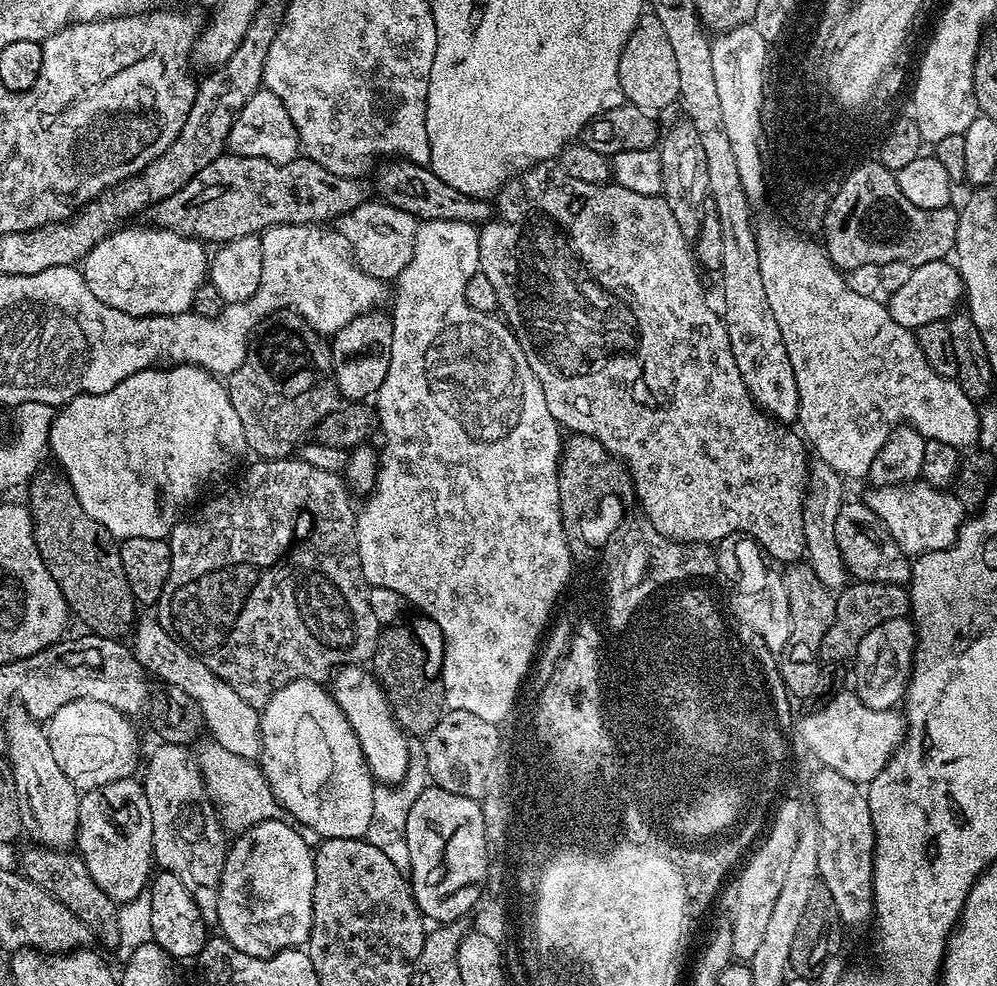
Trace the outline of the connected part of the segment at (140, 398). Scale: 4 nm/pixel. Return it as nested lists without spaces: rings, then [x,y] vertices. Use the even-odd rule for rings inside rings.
[[[179,362],[173,363],[171,366],[153,366],[141,372],[130,374],[130,378],[118,382],[118,386],[114,386],[102,394],[75,396],[73,400],[68,401],[55,413],[47,447],[50,449],[51,455],[52,452],[56,455],[57,462],[55,461],[55,463],[58,465],[59,471],[68,477],[70,486],[74,486],[74,494],[78,498],[78,502],[82,502],[82,510],[86,510],[86,514],[90,514],[90,518],[94,518],[96,522],[106,526],[106,530],[110,530],[110,534],[115,536],[117,541],[129,540],[129,538],[158,538],[162,540],[171,537],[173,528],[180,523],[185,515],[184,507],[211,480],[218,479],[243,452],[246,452],[242,418],[238,418],[238,410],[234,410],[234,402],[230,402],[227,387],[206,369],[198,368],[194,364]]]

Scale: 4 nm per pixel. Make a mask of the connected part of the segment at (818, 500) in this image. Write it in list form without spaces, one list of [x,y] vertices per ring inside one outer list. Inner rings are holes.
[[[816,462],[813,468],[807,469],[804,509],[802,510],[806,560],[812,566],[813,572],[817,575],[822,586],[829,590],[843,589],[850,580],[848,572],[844,568],[842,556],[838,554],[838,542],[834,538],[836,520],[845,507],[844,484],[845,481],[829,464]]]

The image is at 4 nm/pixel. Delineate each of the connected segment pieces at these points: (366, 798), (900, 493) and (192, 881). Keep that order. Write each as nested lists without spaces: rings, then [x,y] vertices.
[[[291,680],[264,703],[260,712],[260,751],[264,777],[279,800],[281,809],[289,812],[287,815],[297,825],[305,824],[310,831],[317,832],[317,837],[325,840],[358,840],[366,836],[374,814],[374,794],[378,784],[364,760],[364,751],[346,714],[336,705],[335,696],[323,683]]]
[[[925,482],[872,488],[869,493],[868,508],[884,523],[884,528],[888,531],[887,539],[912,558],[922,552],[949,548],[966,519],[966,505],[963,500]]]
[[[160,742],[148,760],[148,769],[142,775],[146,802],[152,815],[152,858],[157,869],[174,874],[190,890],[190,898],[198,906],[204,923],[209,926],[219,925],[218,898],[220,897],[220,879],[224,873],[224,863],[230,847],[226,829],[220,822],[216,810],[204,785],[204,776],[200,773],[200,764],[195,755],[183,744]]]

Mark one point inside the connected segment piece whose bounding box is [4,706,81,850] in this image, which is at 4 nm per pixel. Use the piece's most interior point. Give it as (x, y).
(52, 803)

